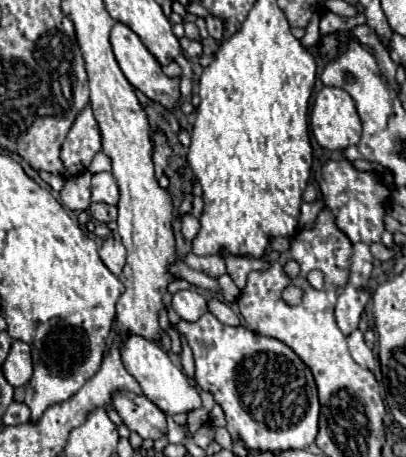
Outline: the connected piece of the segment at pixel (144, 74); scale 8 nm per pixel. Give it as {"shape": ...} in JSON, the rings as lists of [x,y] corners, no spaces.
{"shape":[[[118,21],[112,27],[110,43],[112,43],[112,50],[120,69],[122,69],[122,73],[134,85],[134,89],[142,91],[148,99],[160,103],[164,109],[174,109],[178,105],[178,101],[180,101],[180,91],[178,91],[180,77],[166,77],[162,73],[162,67],[156,61],[156,57],[146,49],[146,45],[140,41],[140,37],[128,25]]]}

